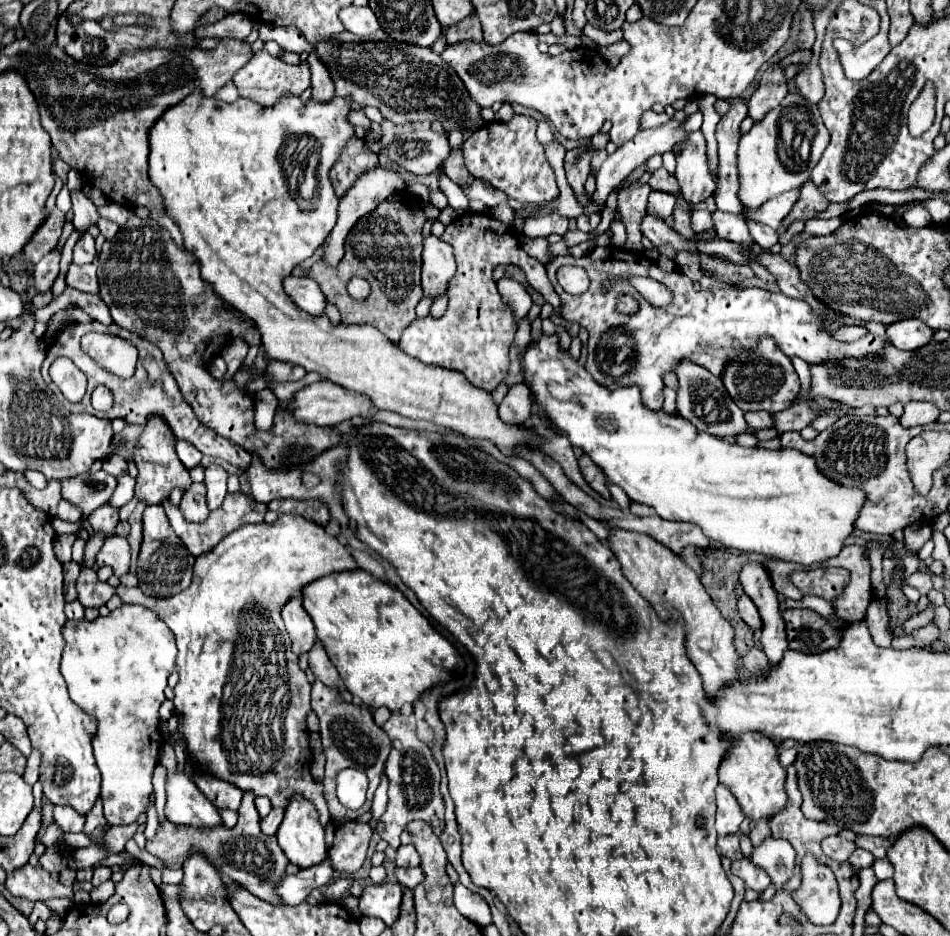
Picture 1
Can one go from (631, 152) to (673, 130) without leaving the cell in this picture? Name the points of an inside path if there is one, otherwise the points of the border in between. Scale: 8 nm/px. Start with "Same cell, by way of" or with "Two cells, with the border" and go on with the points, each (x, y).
Same cell, by way of (652, 143)

